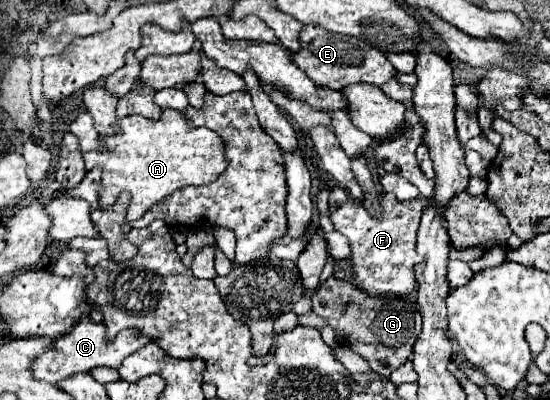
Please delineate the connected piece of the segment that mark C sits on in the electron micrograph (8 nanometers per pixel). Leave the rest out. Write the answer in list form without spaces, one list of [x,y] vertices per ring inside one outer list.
[[[82,317],[82,321],[70,333],[66,333],[54,341],[54,349],[50,349],[50,353],[42,355],[34,363],[34,377],[38,377],[40,381],[58,383],[68,377],[74,377],[76,373],[90,373],[96,367],[118,369],[118,367],[122,367],[122,361],[128,355],[132,355],[134,351],[142,349],[148,343],[150,343],[150,337],[144,337],[144,333],[140,329],[124,329],[114,339],[108,339],[106,325],[94,323],[88,317]]]

